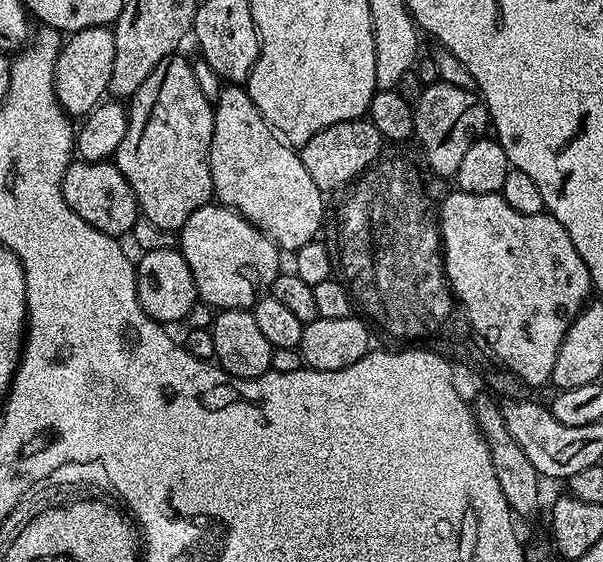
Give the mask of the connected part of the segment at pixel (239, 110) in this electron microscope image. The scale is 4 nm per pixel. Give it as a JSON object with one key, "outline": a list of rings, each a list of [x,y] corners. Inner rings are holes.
{"outline":[[[223,86],[213,109],[214,128],[210,146],[213,198],[221,206],[233,207],[240,212],[283,252],[296,252],[300,245],[308,245],[308,241],[319,238],[324,193],[316,181],[308,177],[301,154],[267,125],[245,86]]]}

